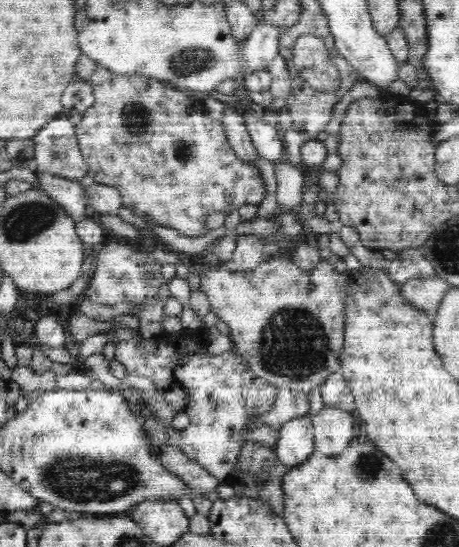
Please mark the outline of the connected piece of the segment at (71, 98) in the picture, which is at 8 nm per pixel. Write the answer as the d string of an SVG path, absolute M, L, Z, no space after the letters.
M89 80L71 82L63 93L62 111L60 115L67 117L77 125L83 118L85 111L94 103L93 87Z

